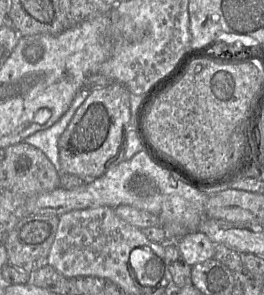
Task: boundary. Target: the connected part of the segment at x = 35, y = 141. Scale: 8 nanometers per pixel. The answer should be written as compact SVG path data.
M81 89L74 97L68 110L51 127L35 132L26 137L23 142L41 150L53 166L59 171L58 140L67 128L79 106L85 101L90 90Z

